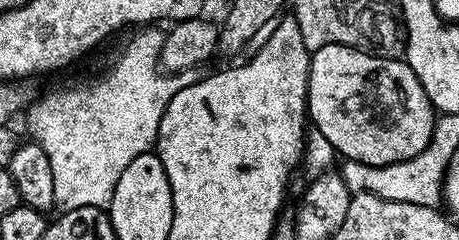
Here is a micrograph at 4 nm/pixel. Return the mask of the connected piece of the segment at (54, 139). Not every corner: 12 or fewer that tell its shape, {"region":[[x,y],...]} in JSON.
{"region":[[139,28],[91,85],[25,114],[59,210],[106,209],[188,83]]}

